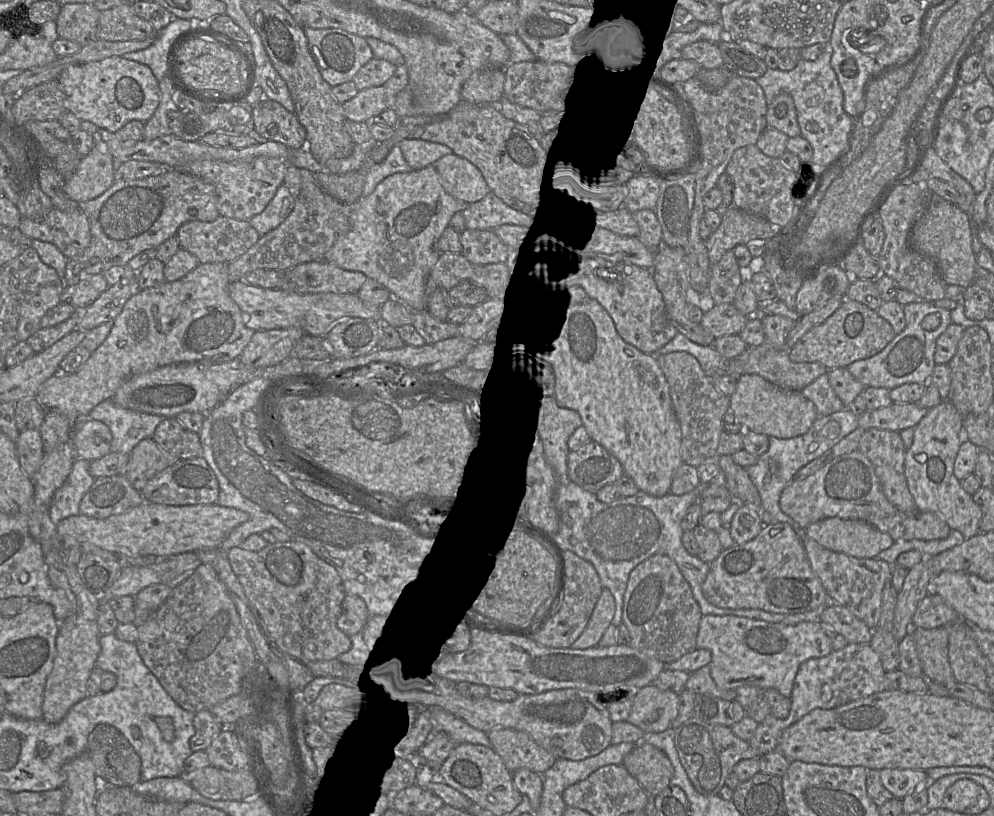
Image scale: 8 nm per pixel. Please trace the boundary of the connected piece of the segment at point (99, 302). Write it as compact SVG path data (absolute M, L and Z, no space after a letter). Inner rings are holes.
M128 269L114 285L83 310L83 317L76 329L88 332L97 326L114 321L126 302L139 291L138 271Z

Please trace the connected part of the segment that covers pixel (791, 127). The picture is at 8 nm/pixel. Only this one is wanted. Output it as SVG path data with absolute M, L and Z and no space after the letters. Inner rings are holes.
M786 92L778 94L767 105L766 122L767 127L775 128L788 137L801 135L793 98Z

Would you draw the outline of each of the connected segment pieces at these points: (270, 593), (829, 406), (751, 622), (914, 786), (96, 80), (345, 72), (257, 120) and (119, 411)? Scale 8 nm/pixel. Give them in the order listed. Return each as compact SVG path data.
M296 541L268 543L260 551L247 551L233 547L228 551L228 560L244 593L257 609L268 632L279 649L304 664L332 660L347 652L351 637L342 632L337 621L342 613L346 591L334 566L318 557L306 544Z
M828 374L821 375L806 386L802 394L814 403L818 417L845 409L845 405L829 383Z
M703 615L696 648L711 652L711 677L719 689L735 690L741 686L774 688L787 698L792 694L800 665L808 659L824 657L833 651L821 622L804 621L786 625L733 615Z
M881 769L880 779L884 787L897 799L914 793L931 782L926 771L914 769Z
M112 56L100 61L65 68L57 78L65 95L65 109L78 119L116 133L132 120L146 122L157 109L161 93L159 83L144 64Z
M303 28L310 51L323 79L331 86L352 81L359 69L373 58L373 53L365 38L341 29Z
M262 99L251 106L254 131L257 135L282 143L291 150L307 145L306 129L294 112L270 99Z
M111 399L95 406L88 415L106 424L112 433L110 452L130 454L144 439L152 438L157 426L166 418L136 412L115 404Z

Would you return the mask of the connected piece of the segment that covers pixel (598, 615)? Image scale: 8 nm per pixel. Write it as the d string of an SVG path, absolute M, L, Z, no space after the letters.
M603 587L586 628L570 648L587 649L597 646L604 632L611 624L614 613L614 597L609 589Z

